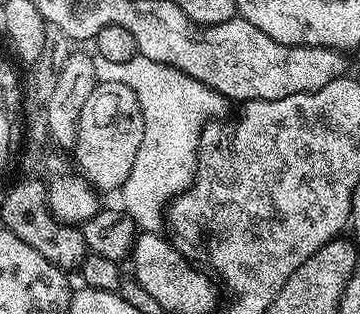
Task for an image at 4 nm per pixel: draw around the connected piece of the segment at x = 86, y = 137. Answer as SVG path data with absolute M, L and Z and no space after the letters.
M99 82L80 115L78 136L72 148L78 162L77 170L95 191L117 192L124 181L128 181L128 173L132 173L140 141L144 141L144 113L140 109L140 101L136 101L136 93L132 93L128 85Z

